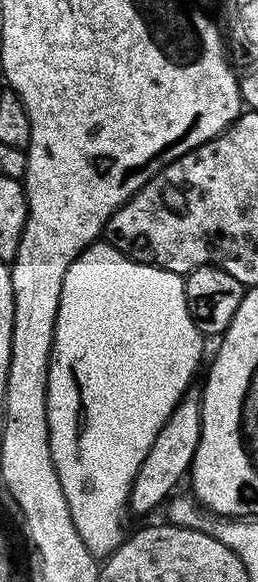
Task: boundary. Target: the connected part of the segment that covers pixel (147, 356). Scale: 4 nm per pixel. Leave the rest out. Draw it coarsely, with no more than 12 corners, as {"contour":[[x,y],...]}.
{"contour":[[105,241],[64,273],[50,448],[80,541],[130,486],[204,337],[185,278]]}

